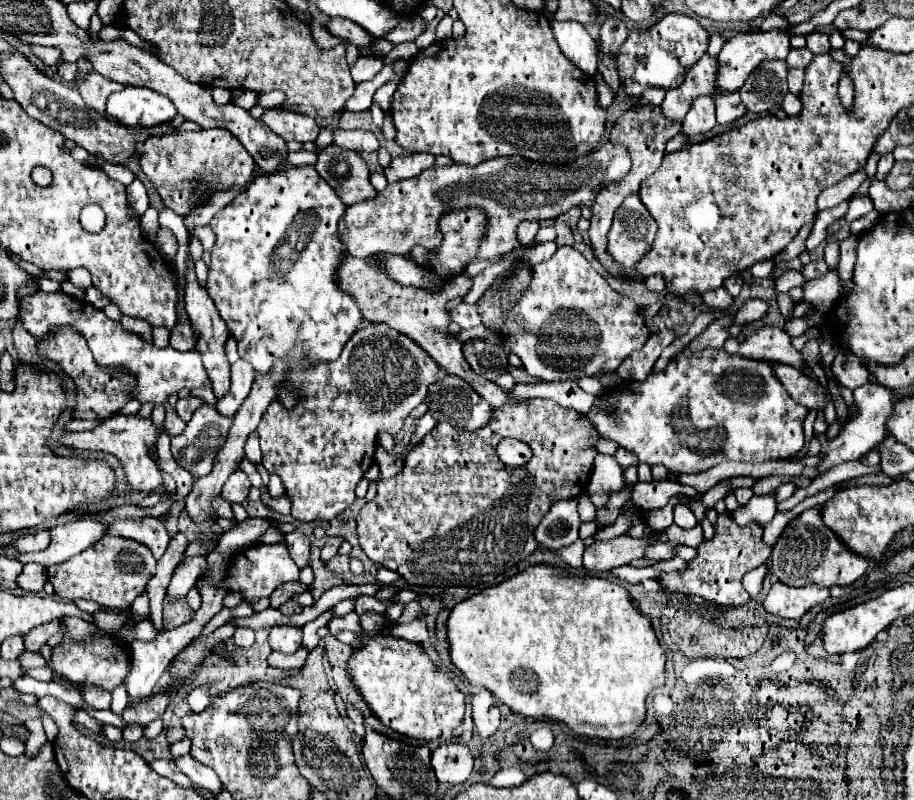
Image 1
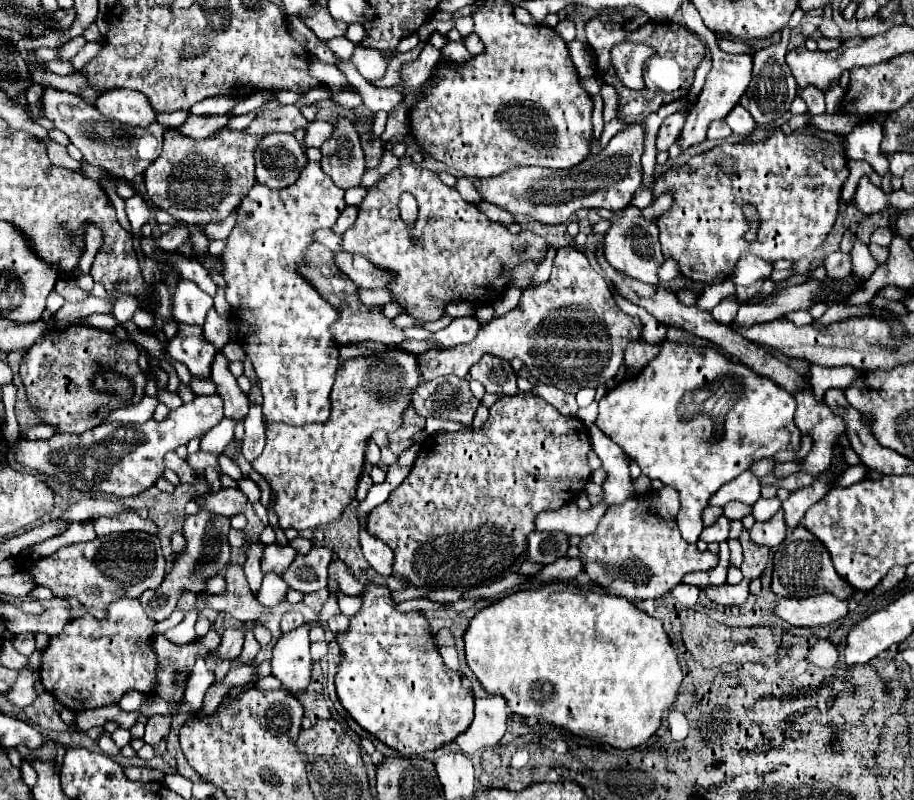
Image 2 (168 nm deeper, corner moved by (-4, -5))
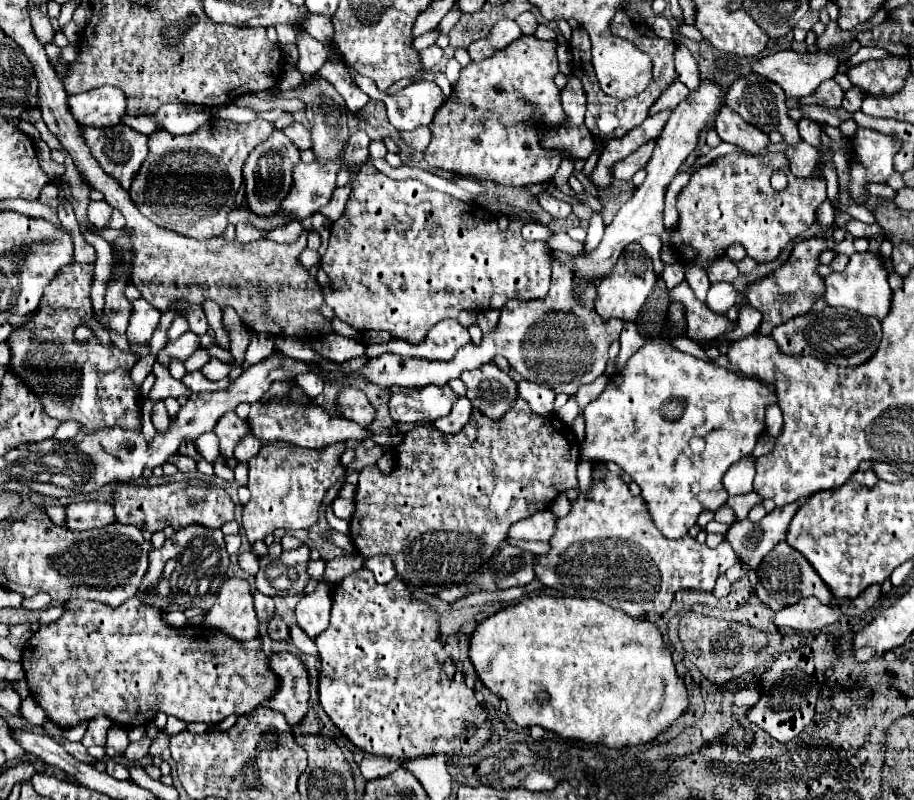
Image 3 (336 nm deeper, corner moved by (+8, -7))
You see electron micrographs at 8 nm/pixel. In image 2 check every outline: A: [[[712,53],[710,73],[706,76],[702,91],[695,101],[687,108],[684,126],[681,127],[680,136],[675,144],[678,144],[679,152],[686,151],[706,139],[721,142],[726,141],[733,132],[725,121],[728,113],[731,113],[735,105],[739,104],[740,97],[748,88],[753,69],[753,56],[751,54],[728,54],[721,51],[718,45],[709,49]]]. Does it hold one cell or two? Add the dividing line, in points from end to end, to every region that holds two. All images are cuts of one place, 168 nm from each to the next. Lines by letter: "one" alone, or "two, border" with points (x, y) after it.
A: two, border (724, 119), (719, 118), (715, 120), (707, 128), (707, 138)

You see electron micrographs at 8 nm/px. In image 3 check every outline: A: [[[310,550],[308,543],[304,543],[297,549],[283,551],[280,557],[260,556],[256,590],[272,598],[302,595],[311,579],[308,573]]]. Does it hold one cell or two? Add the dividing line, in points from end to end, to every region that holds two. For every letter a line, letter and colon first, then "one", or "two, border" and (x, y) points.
A: one

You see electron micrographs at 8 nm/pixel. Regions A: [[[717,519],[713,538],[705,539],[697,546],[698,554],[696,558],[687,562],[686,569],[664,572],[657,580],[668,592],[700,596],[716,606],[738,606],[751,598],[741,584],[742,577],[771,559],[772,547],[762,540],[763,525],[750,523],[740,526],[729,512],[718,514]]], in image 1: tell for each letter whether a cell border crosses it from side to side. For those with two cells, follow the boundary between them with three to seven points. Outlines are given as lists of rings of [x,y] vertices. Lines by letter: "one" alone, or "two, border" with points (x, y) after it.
A: one

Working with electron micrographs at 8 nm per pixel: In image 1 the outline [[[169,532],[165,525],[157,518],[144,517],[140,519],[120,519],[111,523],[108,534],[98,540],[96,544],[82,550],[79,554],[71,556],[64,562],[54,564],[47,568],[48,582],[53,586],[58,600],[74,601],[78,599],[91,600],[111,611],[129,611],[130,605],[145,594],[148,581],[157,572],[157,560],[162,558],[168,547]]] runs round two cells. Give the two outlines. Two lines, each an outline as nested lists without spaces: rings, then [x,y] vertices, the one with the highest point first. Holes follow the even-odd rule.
[[[144,517],[140,519],[120,519],[111,523],[108,534],[128,537],[147,546],[155,560],[160,560],[169,543],[169,532],[157,518]]]
[[[106,534],[96,544],[82,550],[79,554],[71,556],[64,562],[54,564],[47,568],[48,582],[53,586],[54,593],[58,600],[74,601],[78,599],[91,600],[111,611],[129,611],[130,605],[145,594],[148,581],[154,577],[157,572],[157,560],[152,555],[152,551],[139,544],[139,541],[130,540],[128,537],[112,536]]]

